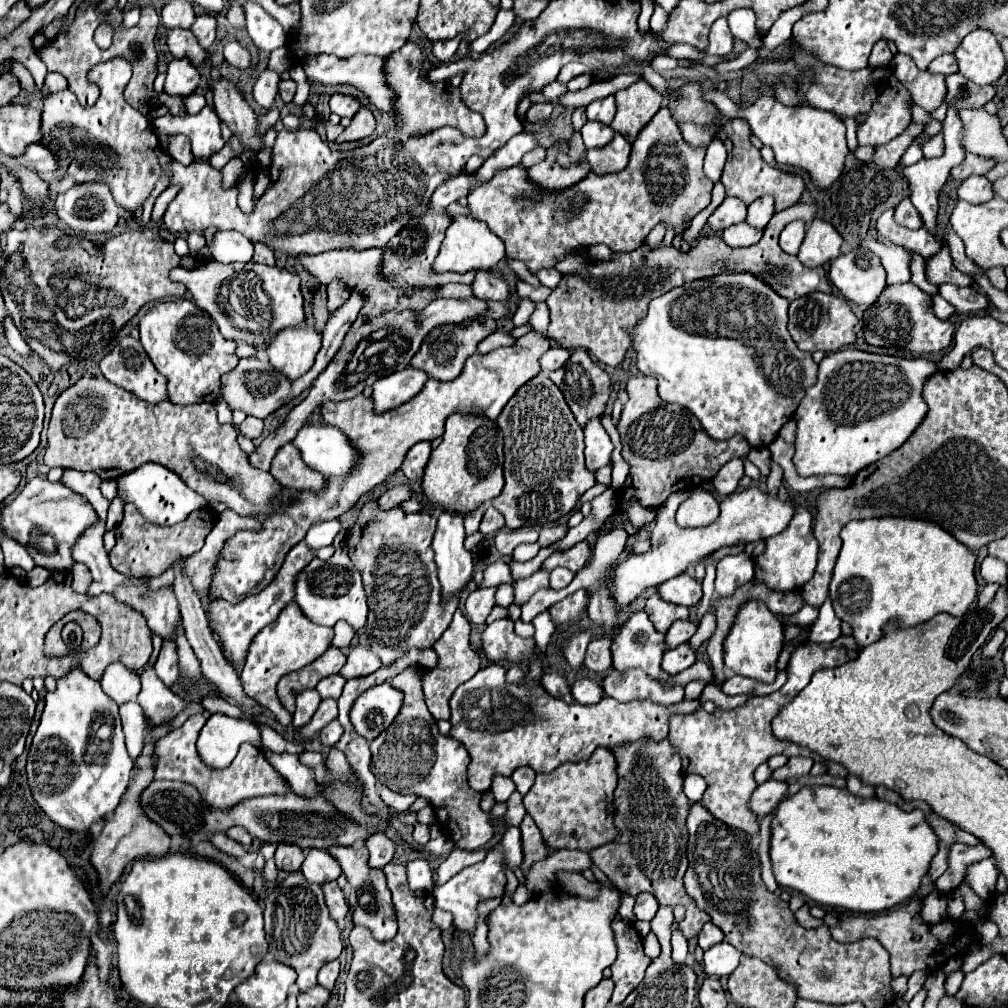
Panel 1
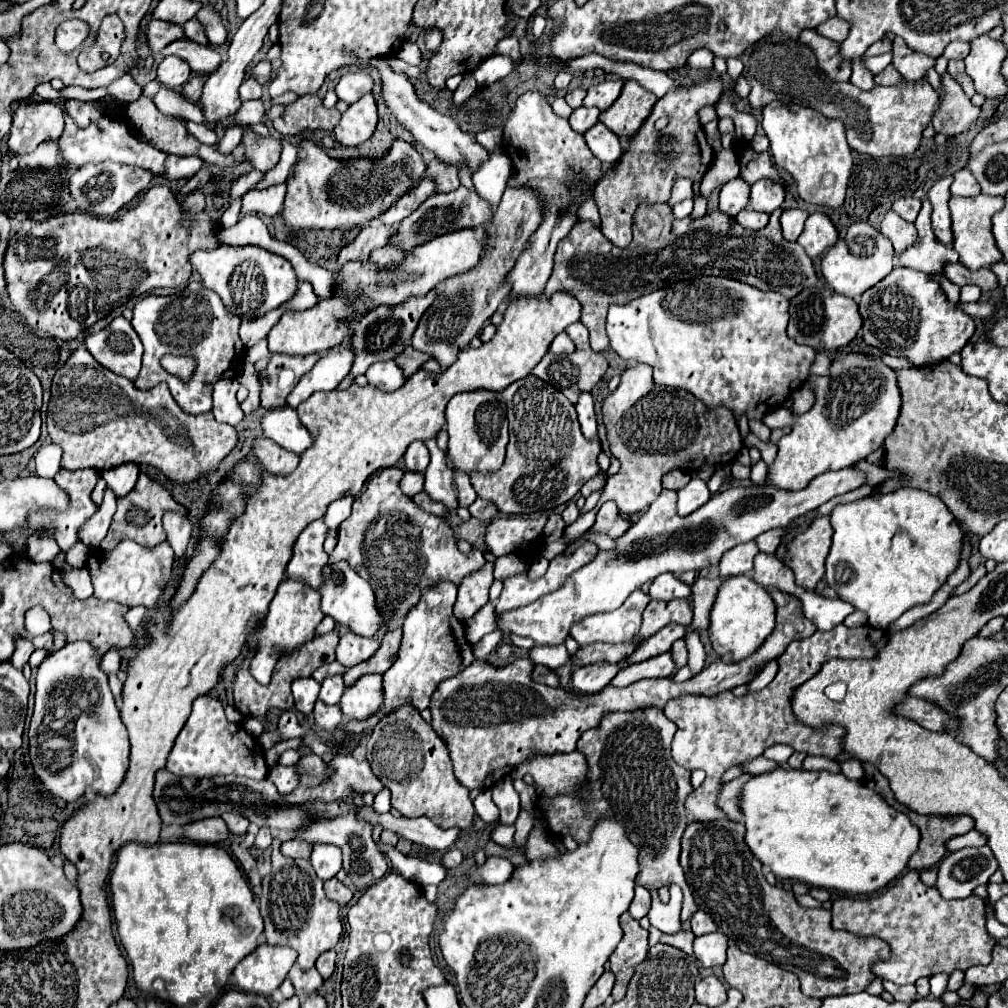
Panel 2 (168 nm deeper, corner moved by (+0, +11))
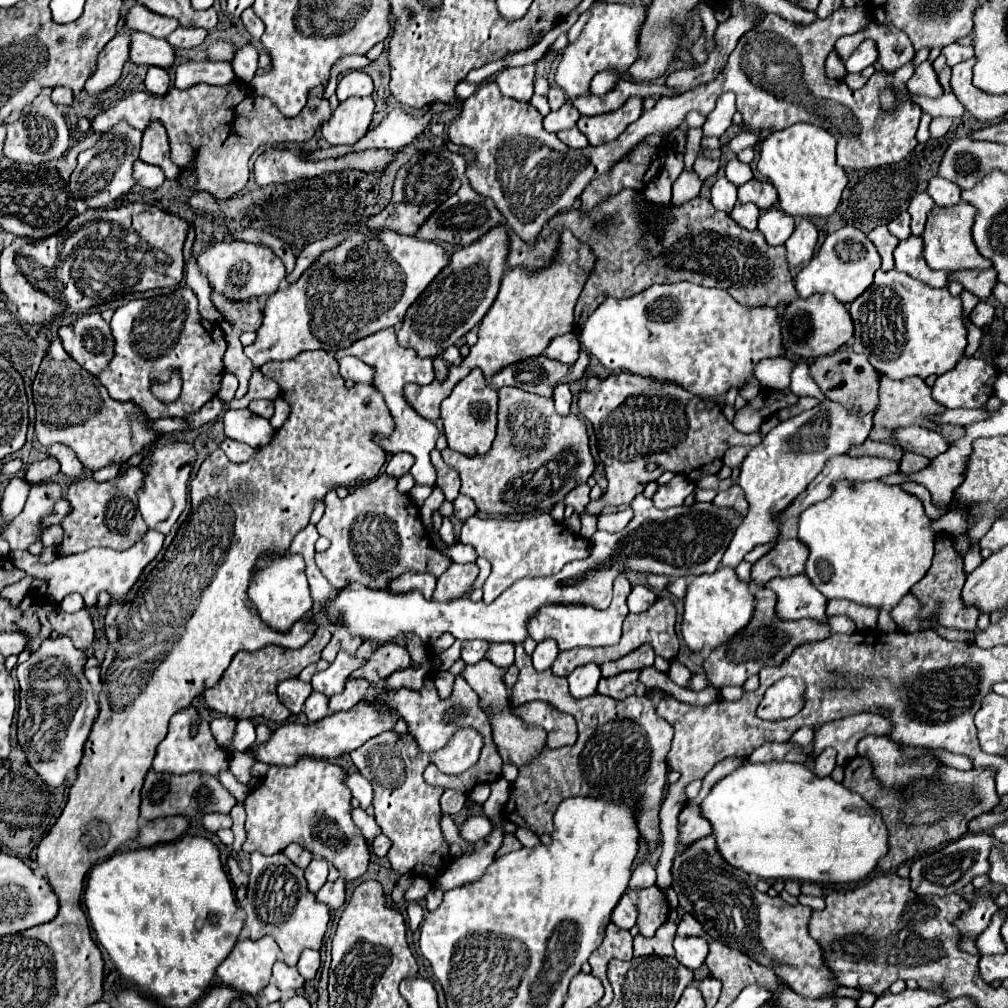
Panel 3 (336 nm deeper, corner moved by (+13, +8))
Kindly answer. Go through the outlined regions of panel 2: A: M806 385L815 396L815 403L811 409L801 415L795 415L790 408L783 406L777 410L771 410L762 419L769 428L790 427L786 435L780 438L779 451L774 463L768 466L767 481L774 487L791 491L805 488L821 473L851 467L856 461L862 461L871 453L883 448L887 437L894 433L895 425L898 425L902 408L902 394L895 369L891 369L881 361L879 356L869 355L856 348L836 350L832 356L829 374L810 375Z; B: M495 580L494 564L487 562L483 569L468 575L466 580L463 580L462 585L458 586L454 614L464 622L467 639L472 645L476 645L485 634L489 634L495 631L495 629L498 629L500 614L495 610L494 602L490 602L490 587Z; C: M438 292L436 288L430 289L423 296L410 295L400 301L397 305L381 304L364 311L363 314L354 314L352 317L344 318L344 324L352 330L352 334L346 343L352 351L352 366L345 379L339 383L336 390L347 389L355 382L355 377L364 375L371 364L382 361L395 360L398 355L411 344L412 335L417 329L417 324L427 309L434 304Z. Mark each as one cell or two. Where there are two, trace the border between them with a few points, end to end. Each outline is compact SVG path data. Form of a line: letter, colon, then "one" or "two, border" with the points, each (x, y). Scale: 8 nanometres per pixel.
A: one
B: two, border (489, 602), (476, 613), (464, 622)
C: one

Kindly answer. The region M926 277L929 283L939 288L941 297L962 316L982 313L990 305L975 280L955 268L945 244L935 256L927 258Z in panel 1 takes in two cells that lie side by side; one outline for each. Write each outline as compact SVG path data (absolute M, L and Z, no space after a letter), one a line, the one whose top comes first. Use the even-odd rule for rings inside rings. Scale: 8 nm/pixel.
M942 245L939 252L926 261L926 277L929 283L939 287L941 284L953 284L959 287L974 287L976 282L972 277L957 270L951 259L949 248Z
M941 284L938 288L941 297L952 304L956 312L962 316L982 313L990 305L987 296L984 296L977 286L959 287L953 284Z

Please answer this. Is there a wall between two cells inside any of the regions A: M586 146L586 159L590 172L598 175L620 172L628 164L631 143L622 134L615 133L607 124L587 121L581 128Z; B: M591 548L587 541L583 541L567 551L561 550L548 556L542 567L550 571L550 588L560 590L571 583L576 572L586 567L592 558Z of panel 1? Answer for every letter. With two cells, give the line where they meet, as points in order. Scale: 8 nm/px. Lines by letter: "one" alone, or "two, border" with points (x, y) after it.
A: two, border (615, 133), (607, 143), (586, 149)
B: two, border (550, 571), (554, 567), (564, 566), (575, 573)

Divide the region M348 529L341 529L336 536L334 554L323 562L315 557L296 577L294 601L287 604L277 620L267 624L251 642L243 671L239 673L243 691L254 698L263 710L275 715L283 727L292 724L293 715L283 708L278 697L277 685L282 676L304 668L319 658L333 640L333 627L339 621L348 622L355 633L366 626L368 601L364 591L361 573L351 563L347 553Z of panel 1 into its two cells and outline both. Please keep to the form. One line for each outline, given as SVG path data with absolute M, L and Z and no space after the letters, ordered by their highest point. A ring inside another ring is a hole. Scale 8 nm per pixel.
M341 529L336 536L334 554L323 562L315 557L296 577L294 601L308 620L321 626L332 627L339 621L348 622L355 633L366 626L368 620L368 601L364 591L361 573L351 563L347 553L348 529Z
M291 601L279 613L277 620L261 629L251 642L244 660L243 671L239 673L243 691L247 693L247 696L254 698L260 708L271 711L283 727L291 725L293 715L283 708L278 697L279 679L289 672L313 663L328 647L331 647L333 635L333 627L311 622L307 616L304 616L299 605Z

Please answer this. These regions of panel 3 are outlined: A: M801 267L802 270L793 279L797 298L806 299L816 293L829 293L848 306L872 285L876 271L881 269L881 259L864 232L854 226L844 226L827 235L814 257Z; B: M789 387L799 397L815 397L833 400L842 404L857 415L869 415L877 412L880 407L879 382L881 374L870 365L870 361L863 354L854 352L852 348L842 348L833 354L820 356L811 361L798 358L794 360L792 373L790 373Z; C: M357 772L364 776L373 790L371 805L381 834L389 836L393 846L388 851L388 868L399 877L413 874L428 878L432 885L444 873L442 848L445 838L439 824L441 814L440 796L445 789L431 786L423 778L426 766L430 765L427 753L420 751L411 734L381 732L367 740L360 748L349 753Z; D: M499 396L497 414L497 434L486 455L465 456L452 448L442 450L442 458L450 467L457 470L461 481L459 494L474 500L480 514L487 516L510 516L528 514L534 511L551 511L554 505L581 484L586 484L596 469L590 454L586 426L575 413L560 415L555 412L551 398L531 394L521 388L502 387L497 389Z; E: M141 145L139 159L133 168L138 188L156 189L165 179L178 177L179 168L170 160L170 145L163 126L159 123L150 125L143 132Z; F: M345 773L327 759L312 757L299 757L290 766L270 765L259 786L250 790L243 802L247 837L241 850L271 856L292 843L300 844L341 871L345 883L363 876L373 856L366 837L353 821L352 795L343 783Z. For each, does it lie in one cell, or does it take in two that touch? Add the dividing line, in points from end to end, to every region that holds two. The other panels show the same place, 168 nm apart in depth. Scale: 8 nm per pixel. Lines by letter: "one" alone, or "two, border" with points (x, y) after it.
A: one
B: two, border (809, 361), (807, 373), (817, 385), (818, 391), (822, 395)
C: one
D: one
E: two, border (138, 159), (158, 167), (165, 178)
F: one

